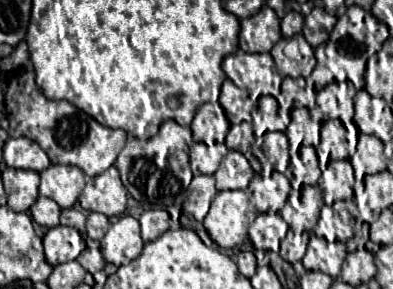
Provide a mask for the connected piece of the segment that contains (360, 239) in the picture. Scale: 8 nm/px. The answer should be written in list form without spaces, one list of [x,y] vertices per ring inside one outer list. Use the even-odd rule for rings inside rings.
[[[364,223],[363,225],[365,226],[362,226],[361,231],[357,233],[353,238],[347,241],[347,256],[348,254],[350,254],[350,252],[356,252],[358,248],[366,248],[366,243],[369,241],[369,226],[366,225],[369,224]]]

